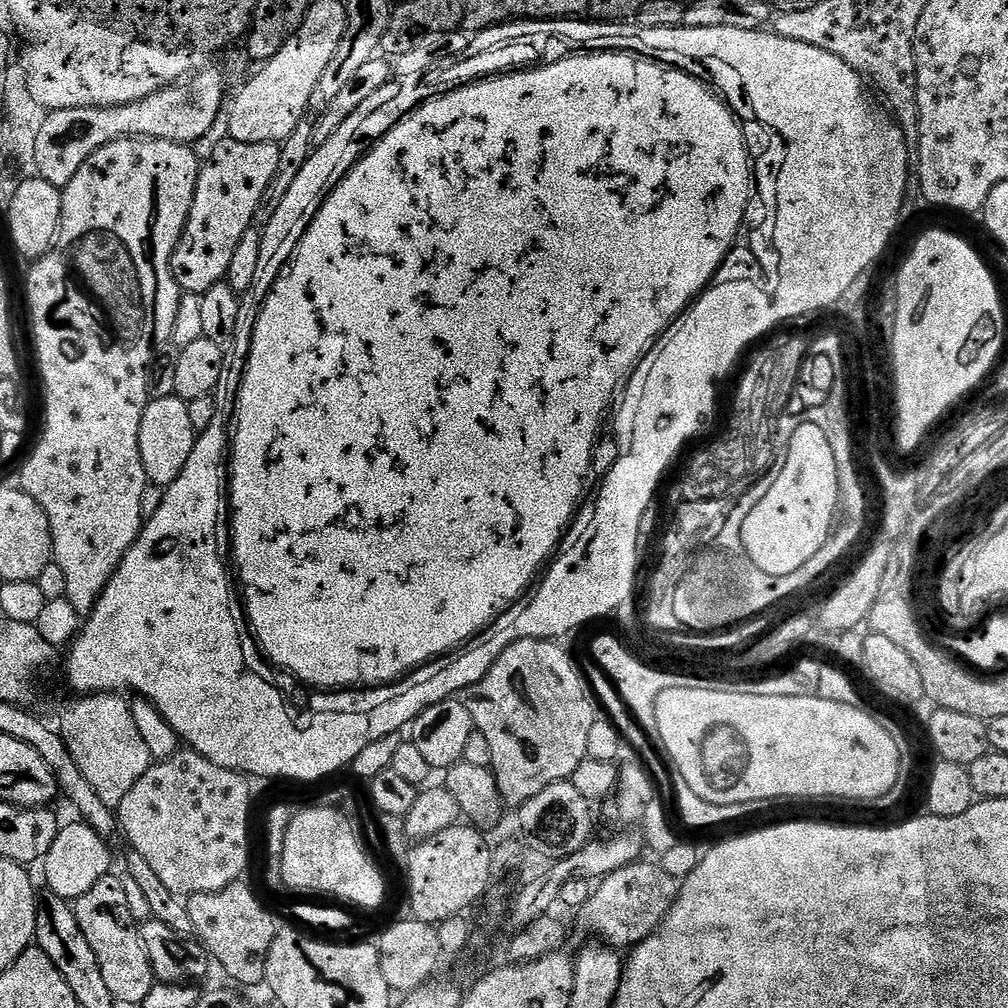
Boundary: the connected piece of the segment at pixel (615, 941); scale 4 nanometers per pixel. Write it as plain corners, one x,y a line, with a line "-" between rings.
637,862
614,870
592,889
592,897
579,909
578,916
610,948
631,950
641,944
668,917
678,895
678,880
659,863

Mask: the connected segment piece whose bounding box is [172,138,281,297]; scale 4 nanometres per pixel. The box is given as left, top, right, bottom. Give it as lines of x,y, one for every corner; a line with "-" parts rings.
229,138
218,142
218,147
214,149
212,157
203,161
188,221
172,255
172,276
176,279
181,293
189,292
201,297
206,290
210,290
210,286
225,283
225,276
230,269
230,260
234,255
234,250
237,249
238,242
242,241
242,236
246,234
248,228
253,227
255,210
278,170
280,149
280,144
238,142

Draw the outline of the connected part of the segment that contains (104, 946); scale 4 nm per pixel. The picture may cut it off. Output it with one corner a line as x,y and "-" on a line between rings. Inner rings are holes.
109,874
94,882
94,887
89,892
75,900
74,909
78,926
97,958
103,981
114,1000
121,1005
143,1005
157,979
152,972
146,946
140,937
138,922
130,914
130,901
126,898
126,890
119,875

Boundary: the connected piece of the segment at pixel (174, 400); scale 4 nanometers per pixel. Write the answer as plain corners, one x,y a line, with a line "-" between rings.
167,396
157,400
149,399
146,410
142,414
142,426
138,426
138,450
142,454
142,466
146,470
146,478
153,489
168,488
182,474
182,466
190,458
190,450
194,450
198,433
190,422
188,401
179,396

